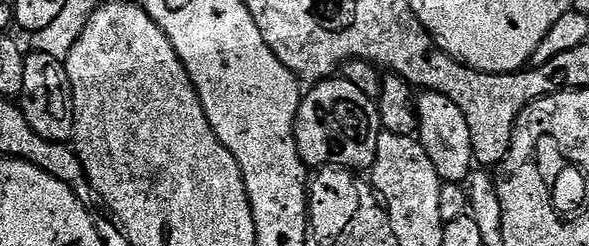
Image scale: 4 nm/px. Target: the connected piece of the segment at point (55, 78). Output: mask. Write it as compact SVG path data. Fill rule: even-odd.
M28 51L23 57L25 62L25 82L21 82L21 94L17 97L19 109L25 114L25 122L41 138L55 144L65 144L75 139L75 107L71 83L66 63L48 54Z

